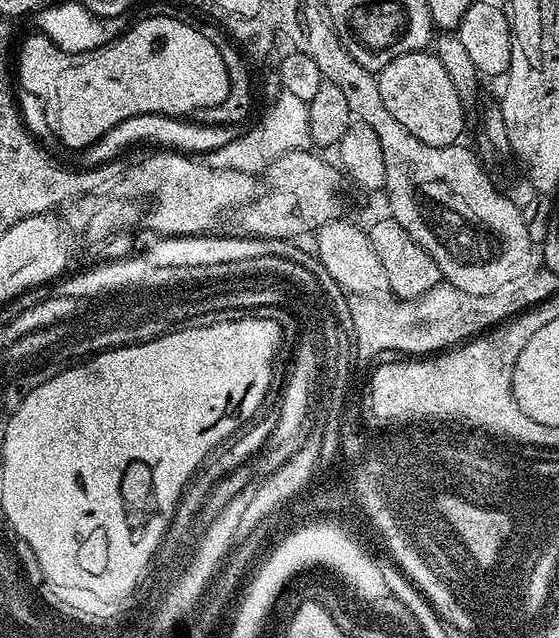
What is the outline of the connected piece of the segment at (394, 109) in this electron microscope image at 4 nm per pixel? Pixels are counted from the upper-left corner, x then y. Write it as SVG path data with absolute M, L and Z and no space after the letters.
M418 50L412 54L397 56L385 68L378 71L379 87L381 88L381 100L385 100L385 108L401 128L405 128L413 136L417 136L419 142L430 146L454 146L460 141L463 134L463 109L465 103L460 98L453 80L449 80L449 72L441 64L441 60L434 53L427 50Z

